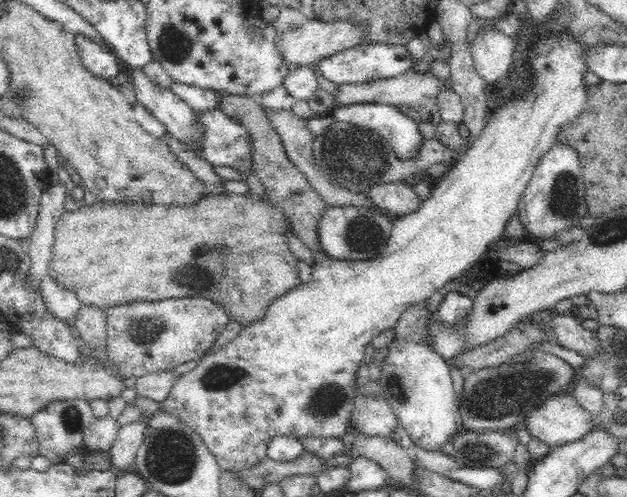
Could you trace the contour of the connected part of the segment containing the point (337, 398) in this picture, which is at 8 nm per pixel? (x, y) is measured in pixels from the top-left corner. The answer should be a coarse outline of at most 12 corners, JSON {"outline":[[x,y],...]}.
{"outline":[[587,47],[530,49],[384,251],[312,281],[173,383],[221,470],[342,438],[356,369],[496,241],[587,103]]}

